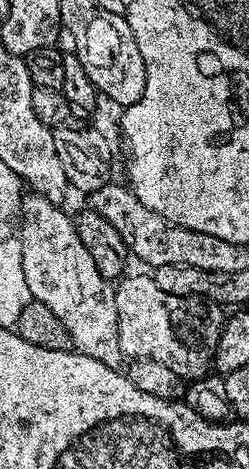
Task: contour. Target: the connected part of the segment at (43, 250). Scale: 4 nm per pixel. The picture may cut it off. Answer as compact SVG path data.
M41 195L30 196L24 200L23 207L33 215L26 217L19 234L23 245L23 273L27 276L30 296L59 317L70 333L74 348L81 354L95 357L95 361L103 361L108 367L120 368L123 356L117 332L114 284L95 269L91 253L83 249L83 241L79 241L79 233L75 233L73 219Z

